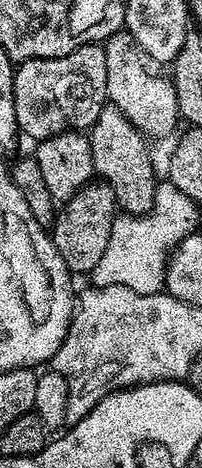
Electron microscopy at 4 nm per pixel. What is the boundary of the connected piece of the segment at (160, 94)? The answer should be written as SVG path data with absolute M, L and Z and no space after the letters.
M128 30L112 33L103 46L106 51L108 101L119 106L145 136L164 137L170 134L180 121L177 93L172 83L167 78L146 73L133 35Z

